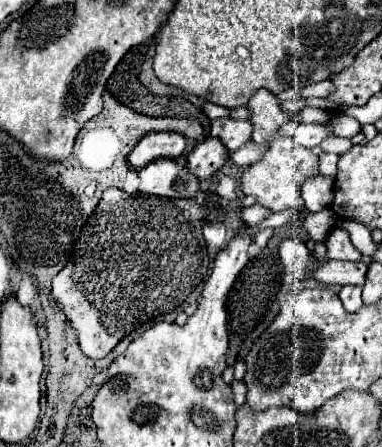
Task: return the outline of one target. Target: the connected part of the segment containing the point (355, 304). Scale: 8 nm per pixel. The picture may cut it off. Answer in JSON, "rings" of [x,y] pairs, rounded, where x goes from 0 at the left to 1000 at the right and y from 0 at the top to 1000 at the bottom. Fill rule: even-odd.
{"rings":[[[895,642],[890,647],[890,669],[911,700],[932,700],[953,682],[942,660],[948,660],[948,642]]]}

